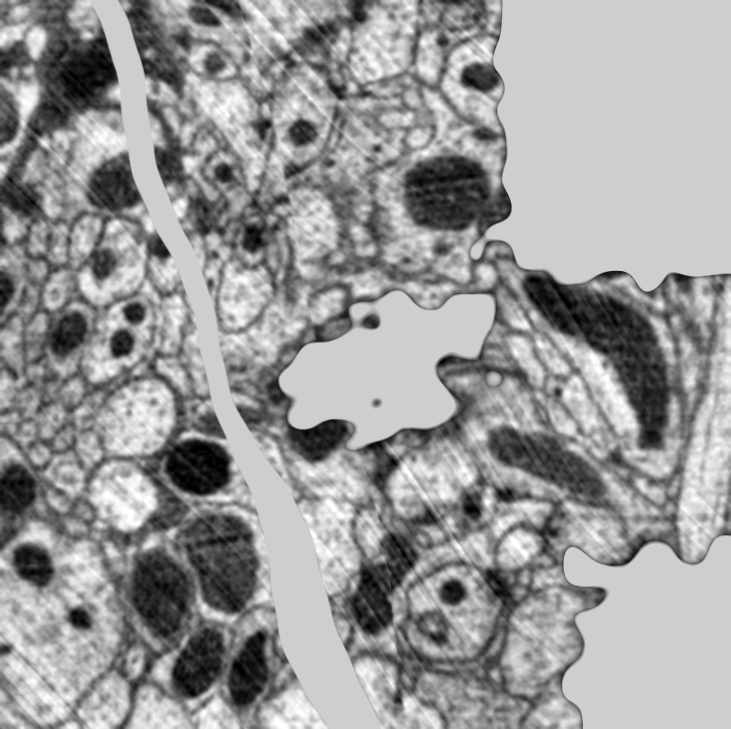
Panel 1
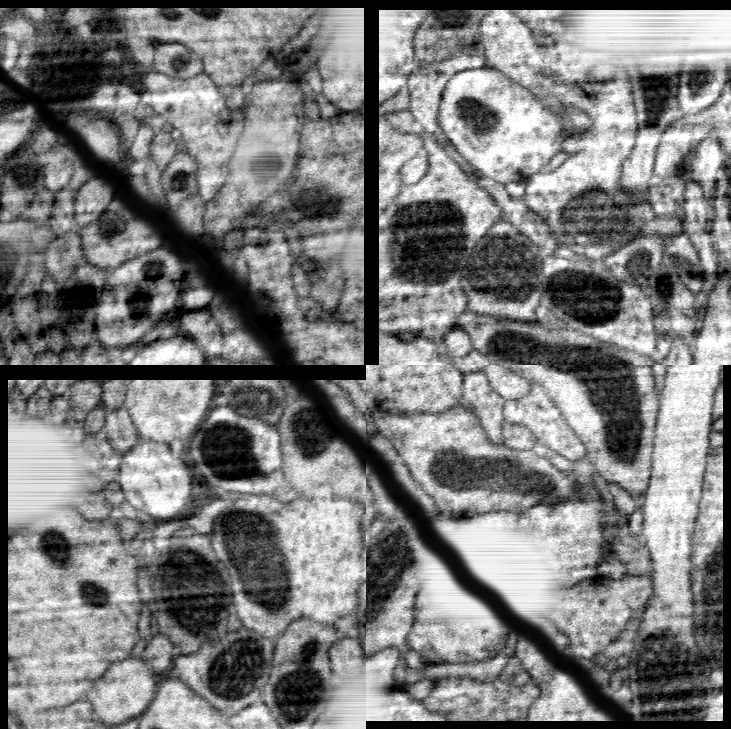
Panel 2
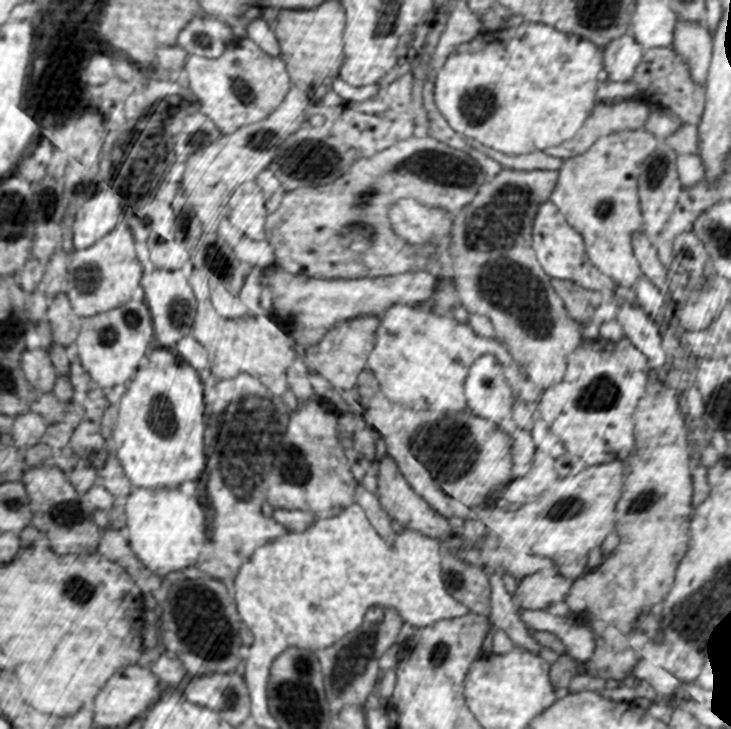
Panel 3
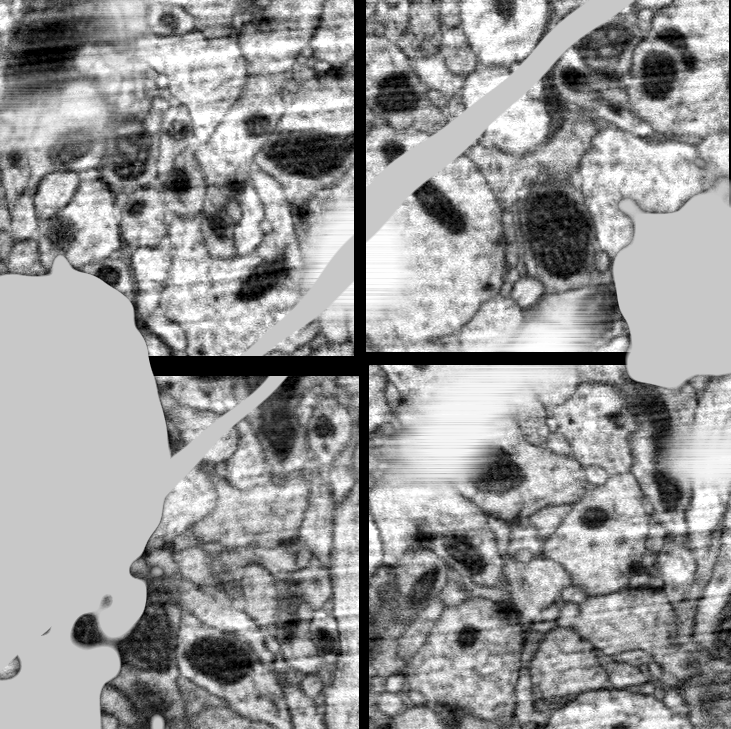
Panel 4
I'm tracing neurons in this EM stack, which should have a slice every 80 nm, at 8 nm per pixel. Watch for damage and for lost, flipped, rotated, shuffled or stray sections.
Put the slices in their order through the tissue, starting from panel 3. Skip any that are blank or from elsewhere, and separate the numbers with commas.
3, 4, 2, 1

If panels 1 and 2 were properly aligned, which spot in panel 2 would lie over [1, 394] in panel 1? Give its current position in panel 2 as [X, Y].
[20, 360]

